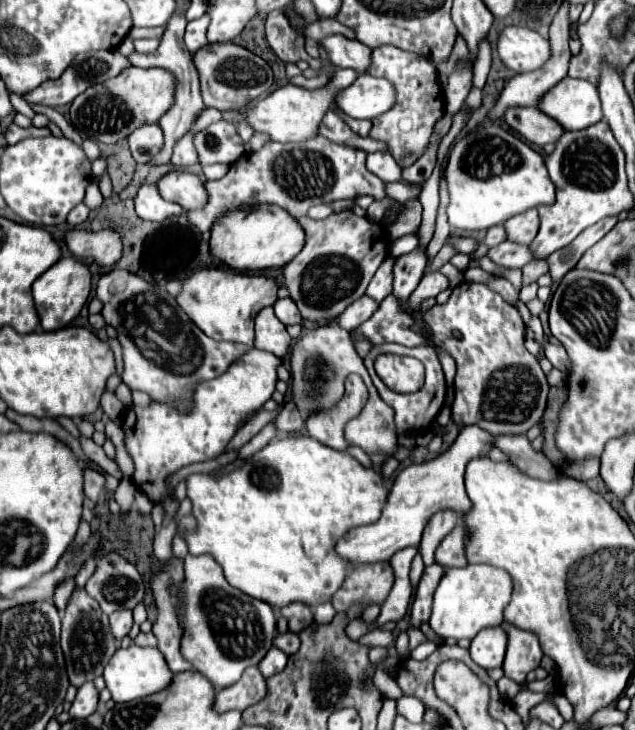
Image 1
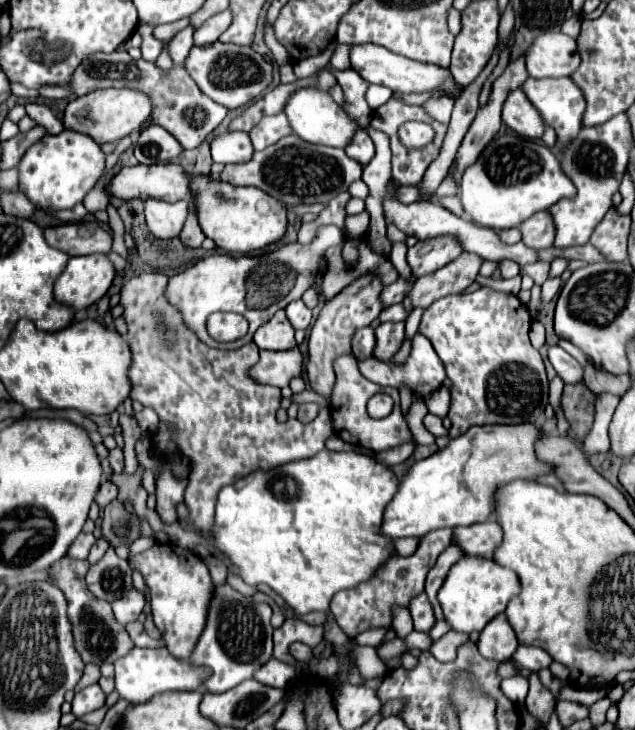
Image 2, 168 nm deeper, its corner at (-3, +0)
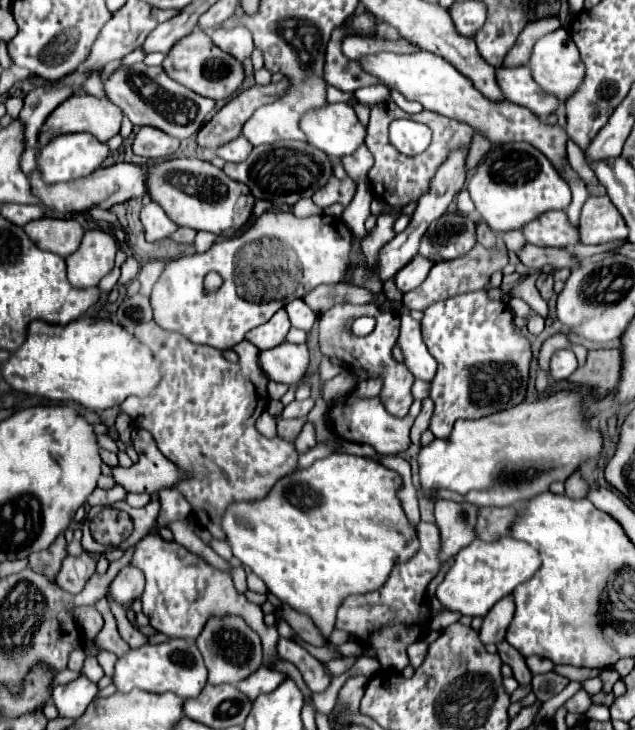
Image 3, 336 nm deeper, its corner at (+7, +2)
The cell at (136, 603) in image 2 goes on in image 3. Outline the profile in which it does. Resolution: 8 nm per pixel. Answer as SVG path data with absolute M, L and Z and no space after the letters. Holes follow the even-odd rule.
M132 564L124 566L110 584L110 592L112 592L114 600L120 604L128 604L128 602L140 598L142 588L144 588L144 574Z

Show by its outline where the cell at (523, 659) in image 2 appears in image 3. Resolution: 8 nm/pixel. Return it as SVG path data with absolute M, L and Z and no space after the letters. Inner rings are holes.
M530 656L530 658L526 658L526 664L532 674L546 674L546 672L552 672L556 666L552 660L542 658L542 656Z

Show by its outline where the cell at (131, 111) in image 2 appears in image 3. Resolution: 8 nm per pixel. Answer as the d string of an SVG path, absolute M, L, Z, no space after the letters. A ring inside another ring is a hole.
M74 94L68 100L64 100L42 124L40 134L38 134L38 144L46 146L54 136L60 134L74 134L74 132L90 132L92 136L96 136L102 142L108 142L114 134L118 134L120 130L120 122L122 122L122 110L116 108L114 102L110 102L108 98L96 98L90 94Z

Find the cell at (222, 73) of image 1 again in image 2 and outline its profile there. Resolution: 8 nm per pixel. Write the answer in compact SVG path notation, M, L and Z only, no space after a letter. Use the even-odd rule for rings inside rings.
M214 42L202 48L192 46L184 68L208 98L226 106L228 110L250 104L272 84L272 64L262 54L254 52L250 46L222 42Z

